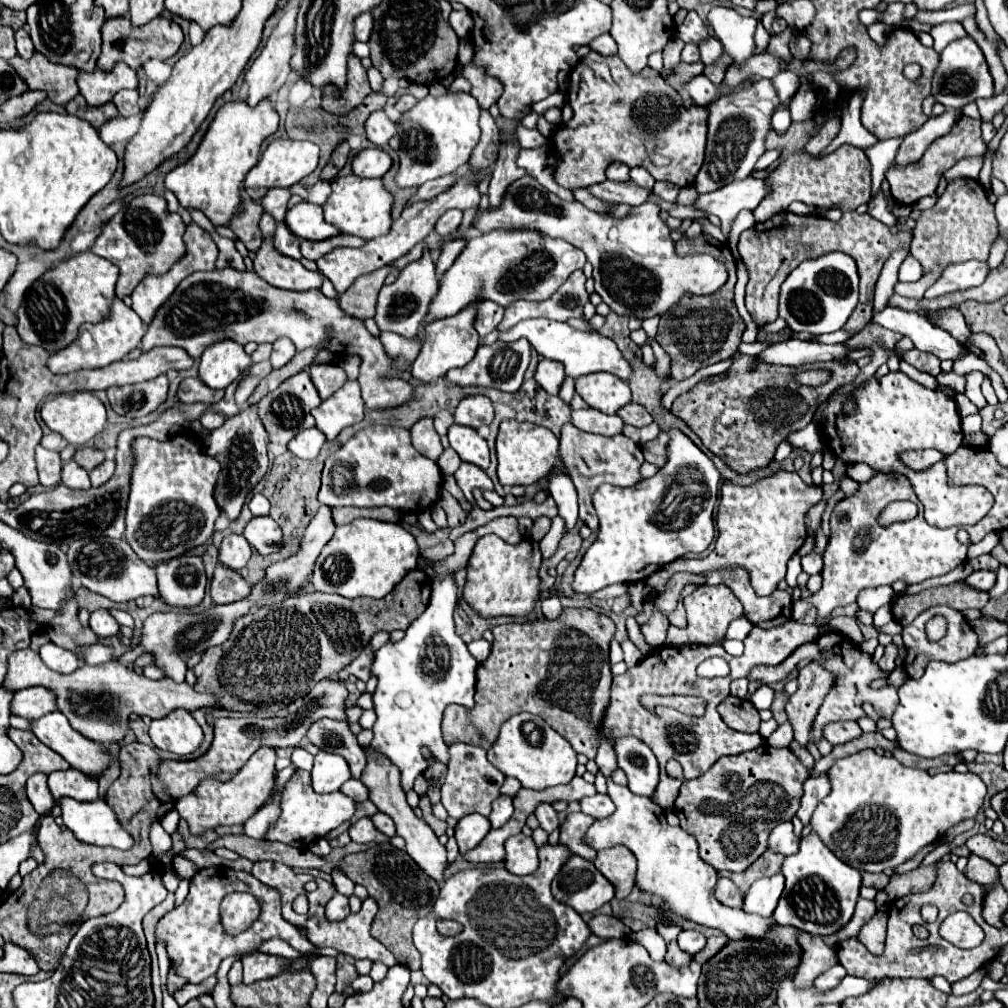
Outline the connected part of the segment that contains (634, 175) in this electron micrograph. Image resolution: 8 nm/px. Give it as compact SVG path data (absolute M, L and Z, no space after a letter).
M643 167L631 169L631 179L633 179L639 187L645 187L645 189L653 189L653 185L655 185L655 179L653 179Z

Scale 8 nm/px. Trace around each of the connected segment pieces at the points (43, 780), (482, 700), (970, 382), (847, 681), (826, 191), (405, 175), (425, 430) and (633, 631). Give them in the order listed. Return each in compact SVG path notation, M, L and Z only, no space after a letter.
M37 773L27 779L27 797L39 815L43 815L47 809L53 807L53 797L49 797L47 789L47 775Z
M565 609L557 619L535 619L531 623L507 623L507 625L497 625L491 629L495 639L493 639L493 647L491 647L491 655L487 661L483 661L479 667L477 667L477 691L475 691L475 707L471 711L467 711L465 707L459 707L459 705L451 705L445 709L445 715L443 715L443 739L447 745L453 745L457 741L461 743L469 743L469 745L475 745L475 747L481 747L488 751L493 743L497 741L497 735L499 735L499 727L515 713L521 713L521 711L527 711L527 713L533 713L533 715L539 715L543 721L547 721L559 735L563 735L571 747L577 751L577 753L583 753L587 759L595 759L597 755L597 747L599 747L599 729L601 729L601 723L603 723L603 717L605 717L605 707L609 705L609 687L611 687L611 671L609 671L609 643L615 635L615 623L607 617L607 615L601 615L601 613L595 613L591 609Z
M973 371L973 373L967 373L965 375L965 379L967 379L967 391L965 391L965 395L979 407L979 409L983 409L985 405L987 405L987 401L985 401L985 397L983 397L983 393L981 393L981 381L983 381L983 373L979 373L979 371Z
M819 637L803 647L799 647L793 655L789 655L789 659L785 659L781 665L777 667L767 667L767 665L761 665L761 667L753 667L753 671L749 671L747 679L749 681L759 681L761 685L771 685L771 683L777 683L782 678L786 678L788 673L793 671L793 663L799 663L803 657L811 657L813 661L819 661L823 663L829 671L835 673L835 685L833 689L829 691L829 695L825 697L825 703L821 705L819 709L819 715L815 717L815 723L813 723L813 731L811 731L811 737L813 741L817 737L823 735L823 725L831 723L831 721L843 721L843 719L859 719L863 717L863 703L871 703L875 707L877 713L881 713L885 719L891 719L895 707L897 707L897 689L893 687L881 687L881 689L871 689L869 683L875 681L877 677L887 677L887 673L883 673L871 659L871 655L865 655L861 649L857 649L853 643L849 643L847 639L837 639L839 643L831 643L829 637Z
M813 121L807 123L793 123L785 135L769 133L767 137L767 149L781 147L781 157L785 159L771 175L769 175L769 195L761 201L761 205L755 209L757 221L767 221L773 215L787 211L789 201L801 201L811 207L837 207L841 211L853 211L863 203L869 203L871 197L871 177L869 177L869 159L865 159L865 153L851 145L841 145L835 153L813 159L811 155L805 155L801 147L809 139L809 131L813 127Z
M447 93L445 97L427 95L397 123L397 135L389 145L397 151L401 167L395 177L399 187L419 187L427 179L455 173L471 157L479 141L479 105L469 93Z
M421 419L411 427L411 441L413 441L413 447L431 461L437 461L439 455L443 453L439 435L433 429L433 419Z
M629 617L629 619L627 619L627 633L629 633L629 639L641 649L643 655L649 655L649 651L653 651L653 649L645 643L645 639L643 639L643 635L641 635L641 629L639 629L639 625L637 625L637 621L635 621L635 617Z

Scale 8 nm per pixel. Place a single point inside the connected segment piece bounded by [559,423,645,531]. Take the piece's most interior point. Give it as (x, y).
(589, 460)

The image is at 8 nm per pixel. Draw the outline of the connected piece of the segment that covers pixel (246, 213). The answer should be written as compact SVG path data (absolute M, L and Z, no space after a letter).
M245 199L241 215L233 217L233 221L231 221L231 229L245 243L245 247L249 251L259 251L259 247L263 243L263 235L259 229L261 215L263 215L263 207L257 205L253 199Z

